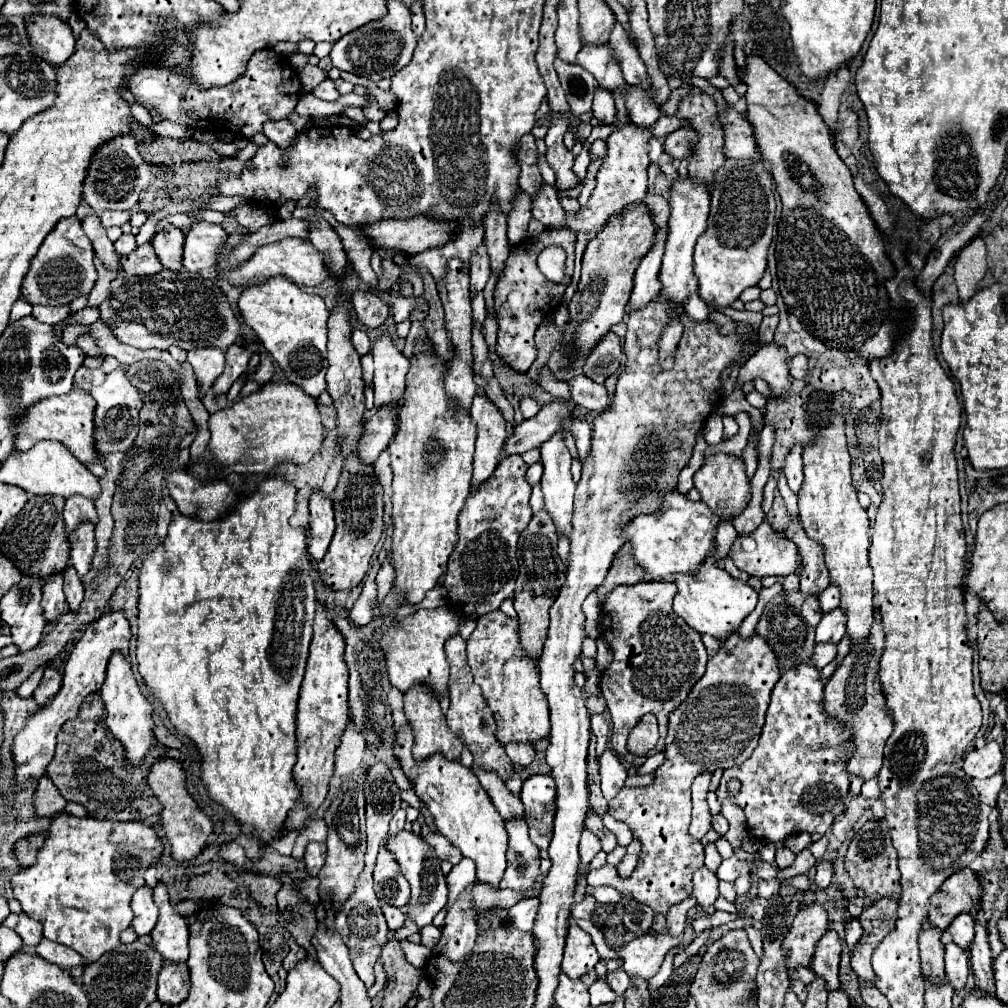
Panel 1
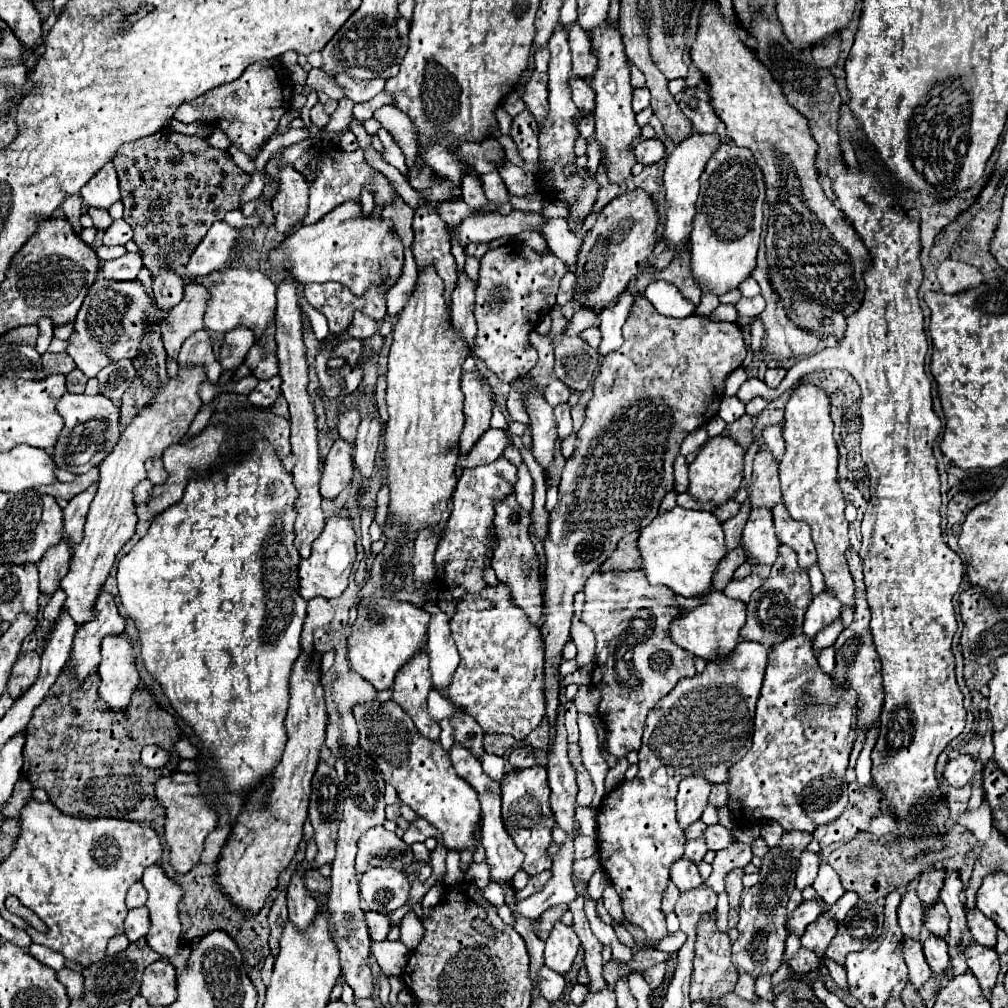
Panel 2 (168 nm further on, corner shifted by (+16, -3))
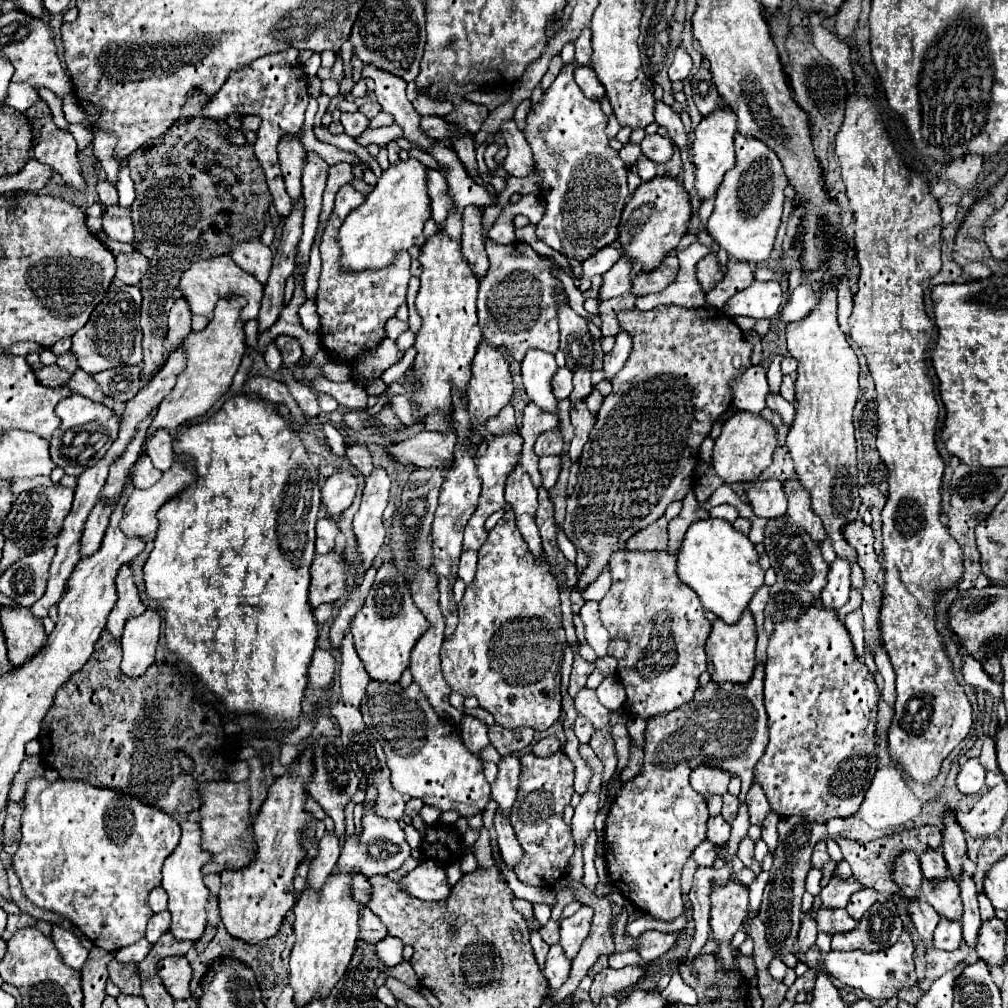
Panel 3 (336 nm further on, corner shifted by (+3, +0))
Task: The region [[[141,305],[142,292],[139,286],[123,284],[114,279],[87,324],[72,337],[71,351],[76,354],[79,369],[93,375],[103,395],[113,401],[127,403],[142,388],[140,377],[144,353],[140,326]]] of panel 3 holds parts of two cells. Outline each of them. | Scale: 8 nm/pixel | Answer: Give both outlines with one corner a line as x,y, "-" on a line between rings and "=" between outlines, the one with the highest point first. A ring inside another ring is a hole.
117,279
112,280
87,324
72,337
71,351
76,354
79,369
92,375
108,368
143,364
141,305
142,292
139,286
123,284
=
122,365
92,375
104,396
109,396
113,401
127,403
137,396
139,389
142,388
141,374
141,365

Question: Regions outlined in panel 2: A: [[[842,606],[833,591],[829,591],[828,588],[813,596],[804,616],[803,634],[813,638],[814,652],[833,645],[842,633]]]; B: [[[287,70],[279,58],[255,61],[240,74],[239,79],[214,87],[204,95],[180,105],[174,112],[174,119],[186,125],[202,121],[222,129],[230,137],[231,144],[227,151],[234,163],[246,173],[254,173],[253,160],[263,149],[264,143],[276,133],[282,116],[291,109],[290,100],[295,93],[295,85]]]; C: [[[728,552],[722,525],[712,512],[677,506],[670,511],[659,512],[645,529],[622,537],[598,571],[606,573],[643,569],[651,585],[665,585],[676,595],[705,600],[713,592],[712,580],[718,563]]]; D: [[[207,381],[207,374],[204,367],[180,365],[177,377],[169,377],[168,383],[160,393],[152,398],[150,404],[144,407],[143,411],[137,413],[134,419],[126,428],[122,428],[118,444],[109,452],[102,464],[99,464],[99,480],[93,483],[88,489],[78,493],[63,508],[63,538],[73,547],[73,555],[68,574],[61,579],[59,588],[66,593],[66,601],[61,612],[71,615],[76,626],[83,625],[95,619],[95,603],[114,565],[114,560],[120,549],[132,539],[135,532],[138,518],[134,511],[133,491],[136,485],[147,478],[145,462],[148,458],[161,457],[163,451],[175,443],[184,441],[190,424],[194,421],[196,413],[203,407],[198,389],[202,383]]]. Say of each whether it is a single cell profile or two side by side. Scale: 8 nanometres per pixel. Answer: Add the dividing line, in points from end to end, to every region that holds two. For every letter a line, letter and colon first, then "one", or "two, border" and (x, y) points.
A: two, border (840, 617), (838, 616), (832, 622), (826, 624), (812, 637)
B: two, border (230, 144), (235, 144), (253, 159)
C: two, border (641, 530), (636, 539), (636, 545), (642, 559), (643, 568)
D: two, border (98, 483), (88, 507), (82, 537), (73, 548)

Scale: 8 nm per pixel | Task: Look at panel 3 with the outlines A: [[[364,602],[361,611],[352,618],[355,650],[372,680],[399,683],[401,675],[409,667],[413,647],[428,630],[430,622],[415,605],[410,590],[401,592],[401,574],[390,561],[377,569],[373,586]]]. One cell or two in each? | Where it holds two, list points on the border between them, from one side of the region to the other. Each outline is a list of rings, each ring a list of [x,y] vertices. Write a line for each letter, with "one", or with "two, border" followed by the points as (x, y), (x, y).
A: one

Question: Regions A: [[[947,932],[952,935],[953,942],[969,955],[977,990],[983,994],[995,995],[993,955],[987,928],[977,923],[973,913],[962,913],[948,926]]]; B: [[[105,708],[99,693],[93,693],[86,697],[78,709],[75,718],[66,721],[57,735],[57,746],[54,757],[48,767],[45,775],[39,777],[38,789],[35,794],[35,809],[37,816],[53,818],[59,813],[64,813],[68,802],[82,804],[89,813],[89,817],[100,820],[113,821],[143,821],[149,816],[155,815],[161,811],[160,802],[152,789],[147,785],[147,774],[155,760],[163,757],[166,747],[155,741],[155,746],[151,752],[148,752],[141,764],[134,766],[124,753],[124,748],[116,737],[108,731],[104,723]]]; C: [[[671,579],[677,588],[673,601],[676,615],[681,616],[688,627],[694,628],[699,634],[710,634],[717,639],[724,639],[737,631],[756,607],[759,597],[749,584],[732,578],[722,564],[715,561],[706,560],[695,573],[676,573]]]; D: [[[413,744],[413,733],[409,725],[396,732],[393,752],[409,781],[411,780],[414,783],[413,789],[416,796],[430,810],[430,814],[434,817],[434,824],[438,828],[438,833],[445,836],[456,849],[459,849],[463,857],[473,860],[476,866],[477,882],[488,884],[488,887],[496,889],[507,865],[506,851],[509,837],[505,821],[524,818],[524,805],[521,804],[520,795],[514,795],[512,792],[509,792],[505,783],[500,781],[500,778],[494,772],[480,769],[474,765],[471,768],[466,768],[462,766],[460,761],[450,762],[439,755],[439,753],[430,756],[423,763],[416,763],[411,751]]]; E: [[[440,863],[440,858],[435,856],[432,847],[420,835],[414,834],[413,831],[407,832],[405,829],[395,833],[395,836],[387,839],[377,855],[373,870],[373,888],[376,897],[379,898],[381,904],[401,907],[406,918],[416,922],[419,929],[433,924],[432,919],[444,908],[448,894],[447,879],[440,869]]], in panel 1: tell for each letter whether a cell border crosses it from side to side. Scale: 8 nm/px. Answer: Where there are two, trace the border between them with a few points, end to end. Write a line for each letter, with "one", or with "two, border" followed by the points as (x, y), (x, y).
A: two, border (976, 921), (973, 938), (969, 954)
B: two, border (44, 775), (48, 777), (67, 802)
C: one
D: two, border (471, 767), (495, 810), (505, 820)
E: two, border (386, 841), (388, 849), (395, 858), (410, 888), (409, 897), (402, 907)

